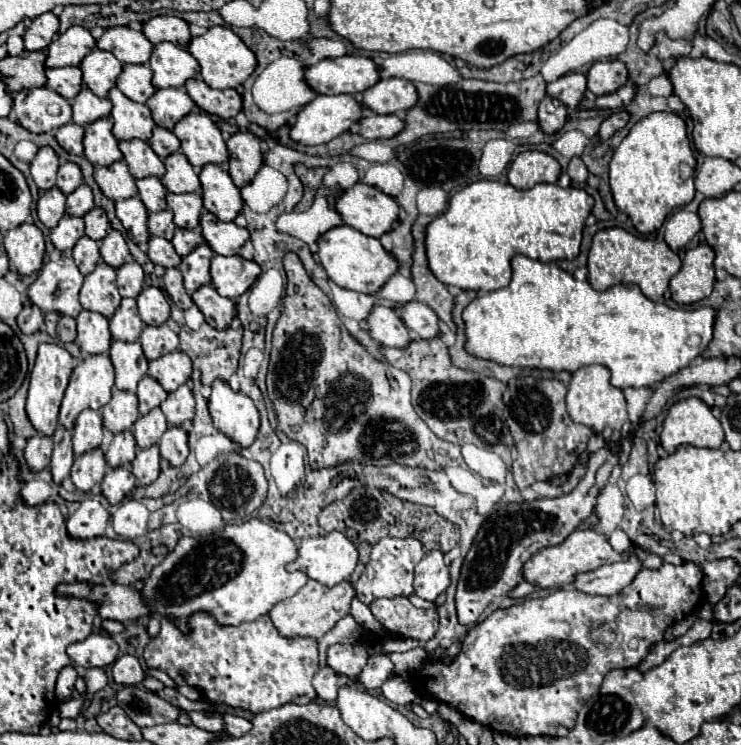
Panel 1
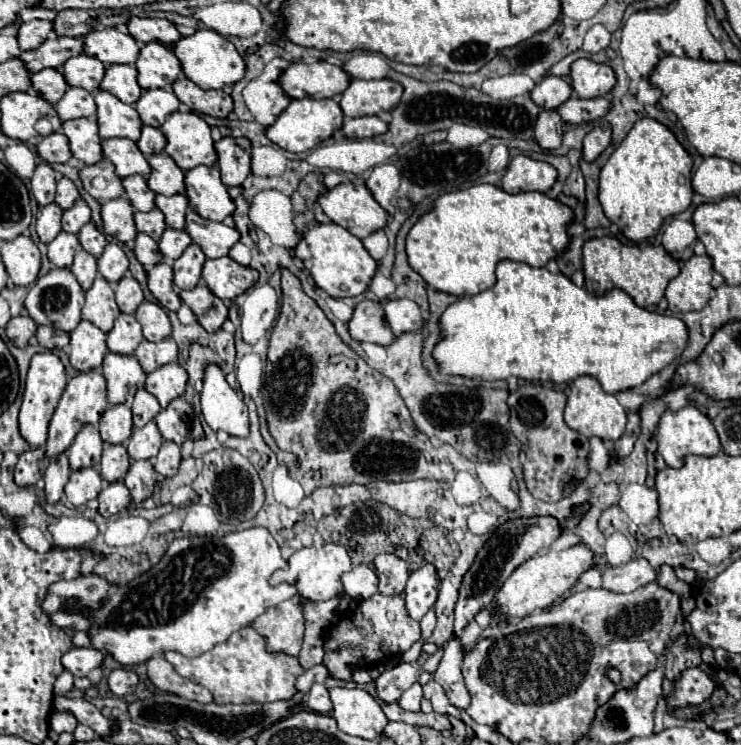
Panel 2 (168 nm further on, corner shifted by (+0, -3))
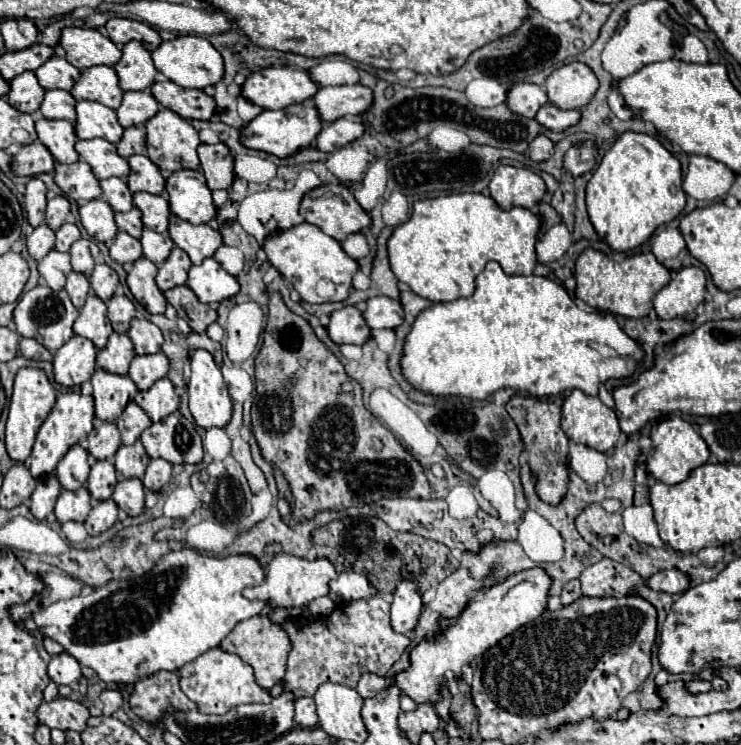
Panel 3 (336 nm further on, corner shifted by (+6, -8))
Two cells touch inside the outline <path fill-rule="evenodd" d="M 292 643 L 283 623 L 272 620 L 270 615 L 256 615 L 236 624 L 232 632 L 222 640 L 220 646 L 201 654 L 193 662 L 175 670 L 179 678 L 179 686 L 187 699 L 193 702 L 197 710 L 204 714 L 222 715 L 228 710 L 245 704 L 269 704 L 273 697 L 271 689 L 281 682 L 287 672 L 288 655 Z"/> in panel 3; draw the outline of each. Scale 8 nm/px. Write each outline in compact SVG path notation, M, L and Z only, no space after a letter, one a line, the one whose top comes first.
M256 615L236 624L232 632L222 640L219 647L226 652L235 652L244 662L251 664L254 668L256 682L262 688L272 689L275 684L284 679L292 643L283 623L273 621L270 615Z
M220 647L204 652L196 660L188 662L175 672L182 692L193 702L196 709L204 714L222 715L235 706L269 704L273 699L271 689L262 688L256 682L251 664L244 662L235 652L226 652Z

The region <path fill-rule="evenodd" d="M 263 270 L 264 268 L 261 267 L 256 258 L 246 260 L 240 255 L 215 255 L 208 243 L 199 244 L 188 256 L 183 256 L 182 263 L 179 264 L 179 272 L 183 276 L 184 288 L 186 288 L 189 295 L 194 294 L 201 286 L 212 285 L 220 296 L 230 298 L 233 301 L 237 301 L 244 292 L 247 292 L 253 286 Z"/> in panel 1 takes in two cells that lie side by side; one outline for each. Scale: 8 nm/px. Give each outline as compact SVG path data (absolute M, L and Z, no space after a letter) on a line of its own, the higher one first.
M208 243L199 244L188 256L182 257L179 264L179 272L182 273L184 288L189 295L194 294L198 288L211 285L211 262L215 256Z
M215 255L210 268L211 285L220 296L237 301L253 286L263 270L256 258L246 260L240 255Z

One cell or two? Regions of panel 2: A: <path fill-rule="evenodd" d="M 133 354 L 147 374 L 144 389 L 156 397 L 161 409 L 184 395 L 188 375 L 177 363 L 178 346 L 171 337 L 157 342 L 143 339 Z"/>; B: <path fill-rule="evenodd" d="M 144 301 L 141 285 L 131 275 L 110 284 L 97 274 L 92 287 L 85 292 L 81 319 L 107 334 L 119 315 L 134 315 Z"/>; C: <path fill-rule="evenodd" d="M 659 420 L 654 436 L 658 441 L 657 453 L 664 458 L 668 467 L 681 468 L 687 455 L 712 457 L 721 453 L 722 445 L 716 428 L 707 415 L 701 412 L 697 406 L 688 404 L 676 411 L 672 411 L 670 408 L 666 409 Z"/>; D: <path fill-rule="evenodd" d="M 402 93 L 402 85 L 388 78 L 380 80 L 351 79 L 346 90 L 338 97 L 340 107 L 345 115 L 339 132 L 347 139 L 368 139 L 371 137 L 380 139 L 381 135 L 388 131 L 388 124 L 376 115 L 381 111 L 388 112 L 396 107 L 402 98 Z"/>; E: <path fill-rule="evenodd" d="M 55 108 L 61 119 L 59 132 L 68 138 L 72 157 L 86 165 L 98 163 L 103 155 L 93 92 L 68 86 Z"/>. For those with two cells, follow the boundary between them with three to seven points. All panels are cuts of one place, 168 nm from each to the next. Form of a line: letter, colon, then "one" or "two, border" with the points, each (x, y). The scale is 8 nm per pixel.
A: two, border (176, 362), (167, 362), (147, 374)
B: two, border (113, 284), (114, 300), (121, 313)
C: one
D: two, border (375, 115), (360, 116), (345, 118)
E: two, border (94, 117), (85, 116), (61, 121)

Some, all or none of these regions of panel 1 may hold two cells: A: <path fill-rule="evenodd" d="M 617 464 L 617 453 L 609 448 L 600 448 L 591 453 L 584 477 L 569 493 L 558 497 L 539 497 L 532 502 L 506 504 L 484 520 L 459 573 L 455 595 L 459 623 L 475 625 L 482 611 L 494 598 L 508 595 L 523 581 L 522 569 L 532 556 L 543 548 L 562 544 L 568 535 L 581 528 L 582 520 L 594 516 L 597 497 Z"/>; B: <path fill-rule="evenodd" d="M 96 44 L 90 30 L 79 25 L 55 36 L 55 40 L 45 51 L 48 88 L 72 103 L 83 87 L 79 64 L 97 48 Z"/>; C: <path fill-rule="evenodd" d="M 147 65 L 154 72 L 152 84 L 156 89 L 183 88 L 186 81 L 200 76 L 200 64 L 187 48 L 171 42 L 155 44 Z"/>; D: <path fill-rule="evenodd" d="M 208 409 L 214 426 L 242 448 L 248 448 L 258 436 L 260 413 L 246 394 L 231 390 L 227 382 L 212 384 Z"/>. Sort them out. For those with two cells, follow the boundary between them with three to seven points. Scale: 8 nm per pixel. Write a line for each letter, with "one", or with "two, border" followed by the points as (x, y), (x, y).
A: one
B: two, border (78, 66), (66, 65), (47, 68)
C: one
D: one

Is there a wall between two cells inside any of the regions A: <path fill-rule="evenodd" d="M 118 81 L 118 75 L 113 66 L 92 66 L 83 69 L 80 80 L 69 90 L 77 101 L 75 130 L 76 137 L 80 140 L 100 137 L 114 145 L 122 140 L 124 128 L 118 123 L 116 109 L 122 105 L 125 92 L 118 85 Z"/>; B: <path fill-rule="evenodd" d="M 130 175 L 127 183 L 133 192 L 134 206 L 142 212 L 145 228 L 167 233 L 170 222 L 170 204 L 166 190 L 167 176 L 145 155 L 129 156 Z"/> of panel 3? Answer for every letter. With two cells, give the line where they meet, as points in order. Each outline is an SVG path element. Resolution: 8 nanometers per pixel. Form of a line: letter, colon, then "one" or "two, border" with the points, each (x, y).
A: two, border (77, 101), (79, 99), (99, 101), (115, 110)
B: two, border (133, 193), (135, 191), (147, 191), (154, 194), (164, 194)

